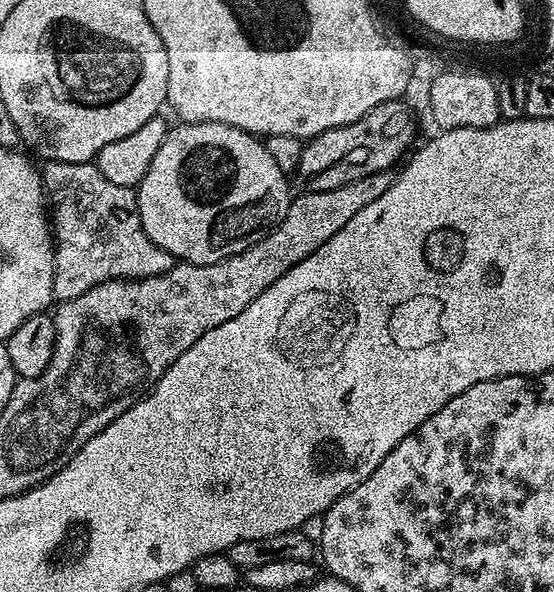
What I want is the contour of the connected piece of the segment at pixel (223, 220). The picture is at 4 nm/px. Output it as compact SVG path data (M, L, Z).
M181 121L176 125L170 126L163 145L159 145L159 153L155 153L151 161L151 169L147 169L143 181L135 188L139 217L147 237L151 237L159 249L167 249L174 260L215 265L227 257L243 253L280 223L289 208L290 180L283 169L275 165L264 142L249 131L222 123Z

